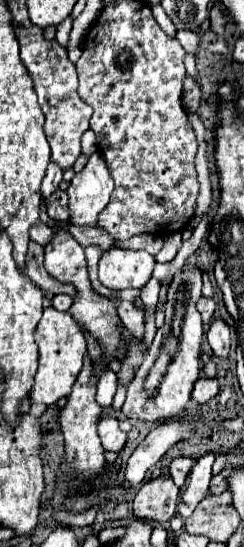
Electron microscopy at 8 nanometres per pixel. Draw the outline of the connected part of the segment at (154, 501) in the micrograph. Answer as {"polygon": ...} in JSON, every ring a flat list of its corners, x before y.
{"polygon":[[159,476,141,486,135,496,133,512,141,520,149,520,153,524,167,524,177,512,179,488,173,484,171,476]]}

